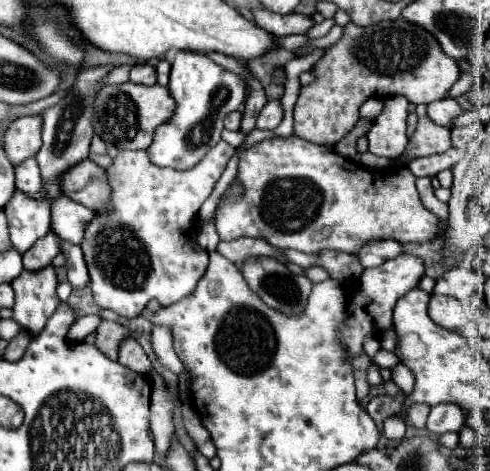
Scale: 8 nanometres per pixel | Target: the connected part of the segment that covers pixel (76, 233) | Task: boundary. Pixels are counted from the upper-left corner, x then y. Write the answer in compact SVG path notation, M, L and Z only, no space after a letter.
M61 194L61 198L57 196L51 202L51 226L49 228L63 240L81 244L83 228L93 216L95 216L93 210L89 210L83 204L77 204L71 198Z

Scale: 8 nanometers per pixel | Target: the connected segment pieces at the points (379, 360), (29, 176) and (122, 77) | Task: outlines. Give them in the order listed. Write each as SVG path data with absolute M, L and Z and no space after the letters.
M379 350L379 352L375 354L373 362L375 362L377 366L383 366L383 368L393 368L393 366L395 366L399 360L397 360L397 356L395 356L393 352L387 352L387 350Z
M29 158L19 166L15 166L15 184L23 194L29 194L33 198L39 198L39 196L43 198L45 190L43 190L43 182L41 182L41 174L35 158Z
M131 64L115 68L115 70L107 76L107 82L109 82L109 84L121 84L121 82L127 82L127 80L129 80L129 70L131 70Z

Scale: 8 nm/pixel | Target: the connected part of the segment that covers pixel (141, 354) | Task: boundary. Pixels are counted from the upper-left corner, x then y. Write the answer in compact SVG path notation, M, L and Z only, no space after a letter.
M127 338L121 342L121 348L119 348L119 354L121 354L121 362L123 366L135 370L135 372L141 372L141 374L147 374L151 372L151 360L147 358L145 350L141 348L141 344L133 338Z

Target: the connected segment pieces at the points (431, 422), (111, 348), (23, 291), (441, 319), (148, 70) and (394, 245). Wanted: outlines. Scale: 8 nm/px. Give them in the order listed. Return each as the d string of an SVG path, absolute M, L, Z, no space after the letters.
M453 404L433 406L427 418L427 430L431 434L459 432L463 426L465 426L465 416L461 416L461 410L453 408Z
M103 319L97 328L95 344L101 348L101 352L105 352L105 356L109 356L111 360L117 360L121 337L129 336L131 336L131 332L123 325Z
M47 268L45 272L21 272L19 278L11 282L15 290L15 306L13 320L33 336L39 336L41 328L45 328L49 316L57 310L57 276L55 268Z
M431 294L429 316L433 322L437 322L439 326L453 330L453 332L457 332L459 328L463 328L467 324L467 316L463 312L461 302L457 298L449 298L449 296Z
M135 64L131 70L131 82L135 84L155 84L157 76L155 76L155 68L151 64Z
M371 240L369 244L361 246L355 256L359 258L363 268L375 268L399 254L403 254L403 246L397 240Z

